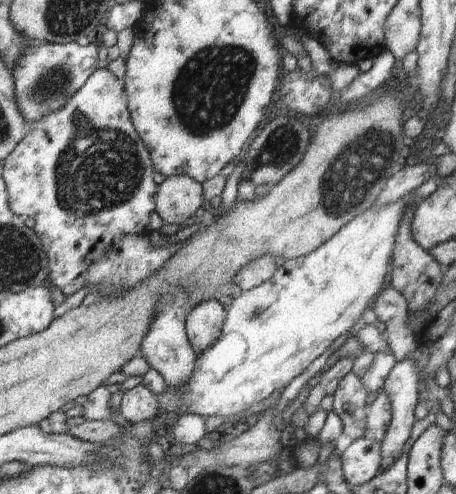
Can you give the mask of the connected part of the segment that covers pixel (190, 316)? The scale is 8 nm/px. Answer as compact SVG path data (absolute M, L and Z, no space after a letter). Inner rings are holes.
M218 299L205 300L188 311L185 327L190 346L196 354L202 354L222 336L226 313L227 309Z

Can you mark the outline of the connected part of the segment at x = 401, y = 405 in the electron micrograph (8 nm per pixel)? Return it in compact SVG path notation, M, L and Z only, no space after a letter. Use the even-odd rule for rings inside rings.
M406 358L402 362L395 362L390 374L386 377L383 391L390 399L392 405L392 420L388 424L388 430L380 442L380 473L388 470L396 460L401 460L405 456L405 451L413 436L417 431L418 424L414 418L414 409L420 400L418 388L420 388L420 378L418 378L418 368L416 368L416 358Z

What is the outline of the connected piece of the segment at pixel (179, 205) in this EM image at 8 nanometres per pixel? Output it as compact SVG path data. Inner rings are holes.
M186 175L171 176L157 185L156 212L163 224L184 226L186 220L201 210L206 198L203 184Z

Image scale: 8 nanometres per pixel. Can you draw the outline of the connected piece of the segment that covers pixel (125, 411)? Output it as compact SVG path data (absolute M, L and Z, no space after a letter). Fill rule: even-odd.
M137 385L122 394L120 414L130 424L140 424L157 416L158 399L144 385Z

